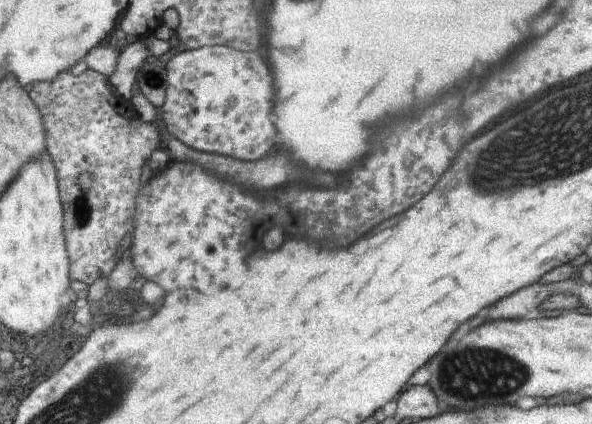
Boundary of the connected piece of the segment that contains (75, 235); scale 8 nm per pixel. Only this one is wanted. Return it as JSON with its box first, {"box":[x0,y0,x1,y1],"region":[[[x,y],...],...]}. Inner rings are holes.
{"box":[31,68,163,286],"region":[[[91,68],[75,76],[64,71],[54,80],[32,84],[31,98],[43,114],[47,134],[47,150],[54,163],[59,190],[62,193],[65,208],[64,230],[67,250],[70,258],[71,279],[85,282],[89,286],[96,278],[107,277],[116,268],[124,253],[129,252],[131,239],[122,242],[133,228],[130,216],[134,216],[136,194],[140,187],[142,166],[149,160],[152,152],[159,149],[163,138],[161,126],[157,123],[144,122],[136,116],[136,110],[128,110],[128,104],[120,104],[113,93],[108,76]],[[82,172],[89,172],[94,177],[95,186],[84,192],[77,185],[77,178]]]}

